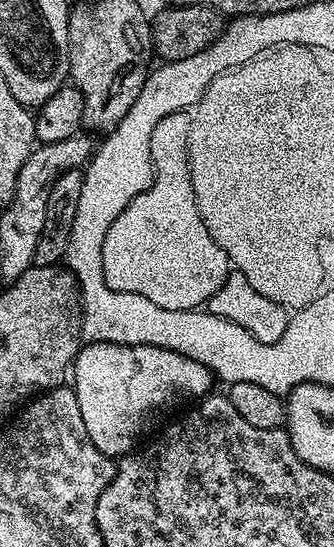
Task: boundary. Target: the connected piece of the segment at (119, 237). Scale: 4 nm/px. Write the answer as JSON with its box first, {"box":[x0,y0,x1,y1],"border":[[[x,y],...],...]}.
{"box":[104,112,232,311],"border":[[[189,112],[164,115],[156,127],[152,127],[152,163],[154,164],[154,181],[124,211],[120,211],[120,219],[108,227],[108,235],[104,238],[104,279],[112,291],[144,295],[144,299],[152,299],[156,307],[164,307],[168,311],[184,311],[205,306],[220,291],[224,279],[232,271],[230,260],[216,247],[212,235],[208,235],[208,227],[204,227],[204,219],[200,219],[200,211],[196,207],[196,195],[192,191],[190,178],[190,123]]]}

